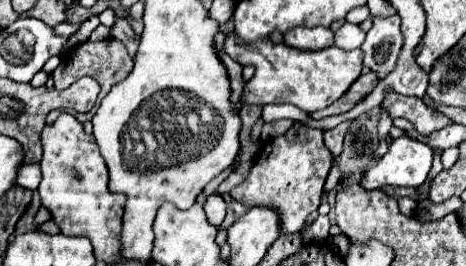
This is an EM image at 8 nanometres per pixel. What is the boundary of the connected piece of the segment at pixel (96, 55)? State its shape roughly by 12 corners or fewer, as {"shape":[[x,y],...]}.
{"shape":[[87,40],[63,56],[51,76],[67,88],[81,76],[101,84],[101,98],[131,72],[125,44]]}

